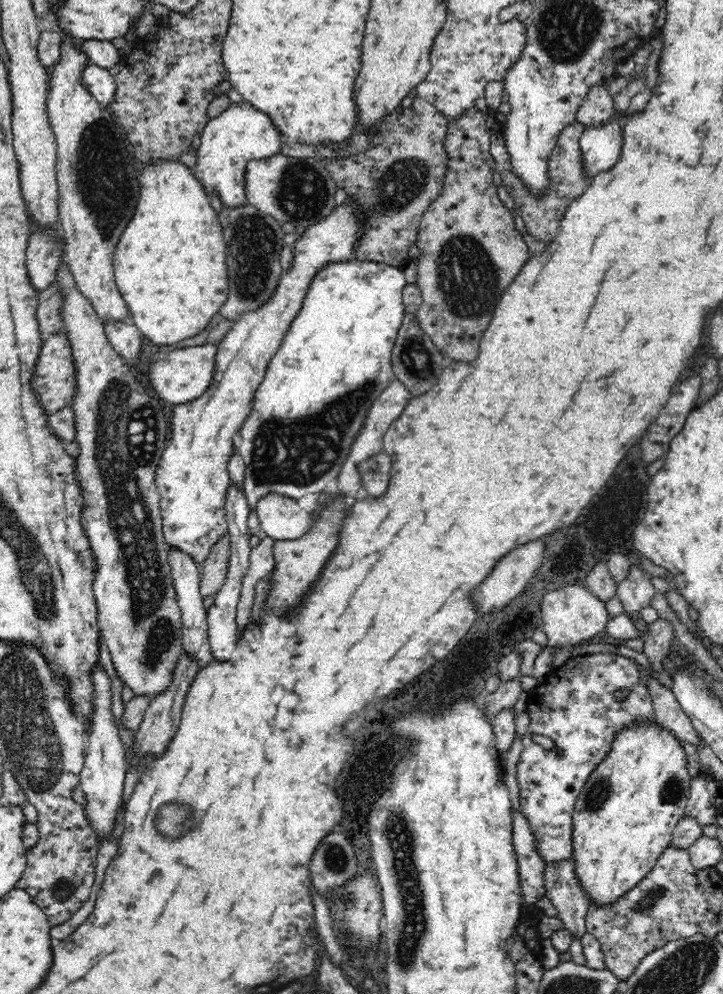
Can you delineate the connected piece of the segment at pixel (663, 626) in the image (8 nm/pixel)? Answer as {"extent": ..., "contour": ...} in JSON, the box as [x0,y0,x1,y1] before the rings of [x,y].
{"extent":[644,618,675,676],"contour":[[[659,618],[656,622],[649,626],[644,640],[644,655],[648,658],[651,666],[664,676],[668,676],[667,672],[663,670],[663,664],[668,658],[671,650],[671,645],[675,640],[675,633],[672,623]]]}

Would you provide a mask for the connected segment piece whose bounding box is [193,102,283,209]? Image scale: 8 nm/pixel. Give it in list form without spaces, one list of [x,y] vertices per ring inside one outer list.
[[[231,102],[230,106],[223,111],[218,117],[214,117],[208,121],[208,124],[203,128],[200,136],[200,146],[198,146],[198,156],[196,166],[193,167],[196,181],[202,183],[204,190],[212,200],[212,196],[217,194],[217,197],[222,201],[225,207],[236,209],[248,205],[246,198],[245,175],[246,166],[252,160],[262,160],[276,156],[281,153],[282,142],[279,130],[274,126],[267,114],[248,103]]]

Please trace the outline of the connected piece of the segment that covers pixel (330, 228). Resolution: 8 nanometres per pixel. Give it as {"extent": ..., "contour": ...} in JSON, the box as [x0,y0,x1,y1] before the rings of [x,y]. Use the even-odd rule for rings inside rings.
{"extent":[155,199,361,566],"contour":[[[348,199],[330,216],[304,229],[293,248],[292,266],[280,278],[274,294],[256,310],[240,314],[219,342],[214,378],[208,390],[200,398],[173,408],[172,433],[155,470],[163,535],[169,548],[185,552],[199,566],[228,530],[225,500],[231,480],[227,464],[234,452],[238,429],[248,420],[254,393],[270,359],[280,348],[317,271],[330,262],[351,260],[360,242],[360,231],[361,224]]]}

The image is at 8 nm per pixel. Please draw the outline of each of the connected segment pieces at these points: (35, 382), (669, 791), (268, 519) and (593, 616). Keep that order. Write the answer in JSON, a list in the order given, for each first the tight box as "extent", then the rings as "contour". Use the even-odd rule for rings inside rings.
[{"extent":[31,332,76,415],"contour":[[[64,332],[44,337],[34,372],[31,387],[35,390],[41,407],[48,415],[71,404],[76,392],[76,369],[72,358],[72,349]]]},{"extent":[572,721,692,905],"contour":[[[657,721],[636,723],[631,727],[624,727],[619,733],[615,734],[611,746],[612,750],[610,750],[608,758],[604,758],[604,762],[596,765],[578,795],[572,814],[572,854],[574,865],[576,865],[576,875],[580,879],[582,889],[589,897],[589,900],[591,900],[590,902],[594,901],[596,905],[607,905],[612,904],[618,898],[622,898],[626,892],[632,890],[631,888],[636,886],[651,871],[660,854],[672,842],[675,826],[684,815],[684,808],[686,808],[688,798],[690,798],[690,782],[692,780],[692,776],[688,773],[688,756],[686,756],[682,745],[676,738],[677,736],[672,731],[660,726]]]},{"extent":[255,494,312,541],"contour":[[[266,494],[258,500],[255,511],[260,528],[275,541],[302,537],[312,522],[311,513],[283,494]]]},{"extent":[540,584,611,648],"contour":[[[572,584],[563,586],[554,592],[548,592],[540,602],[542,613],[541,630],[548,637],[547,646],[569,648],[582,641],[588,641],[605,631],[611,620],[605,602],[592,594],[585,585]]]}]

